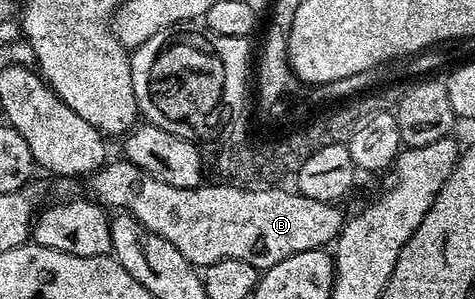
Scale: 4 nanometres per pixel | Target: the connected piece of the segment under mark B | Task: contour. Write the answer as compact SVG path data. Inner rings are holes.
M126 161L108 162L90 176L89 182L91 182L92 191L90 194L104 208L119 207L115 209L133 216L145 230L172 243L199 269L222 259L244 259L249 261L249 265L266 269L277 265L277 261L285 261L285 257L293 257L293 253L317 251L334 244L345 224L342 206L334 202L311 200L299 194L295 189L282 191L279 185L259 185L254 189L248 189L246 186L226 185L177 189L177 185L169 185L163 179L158 179L137 165Z

